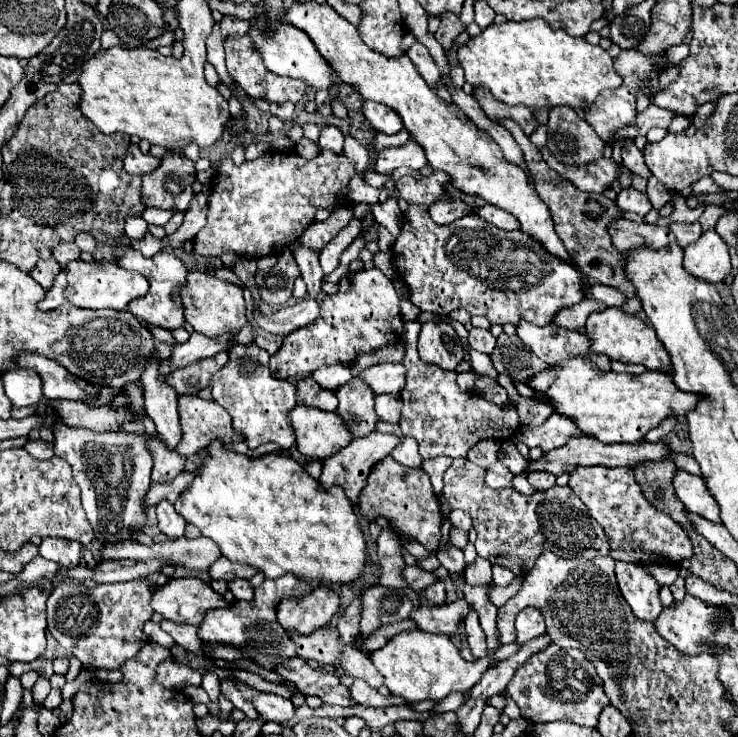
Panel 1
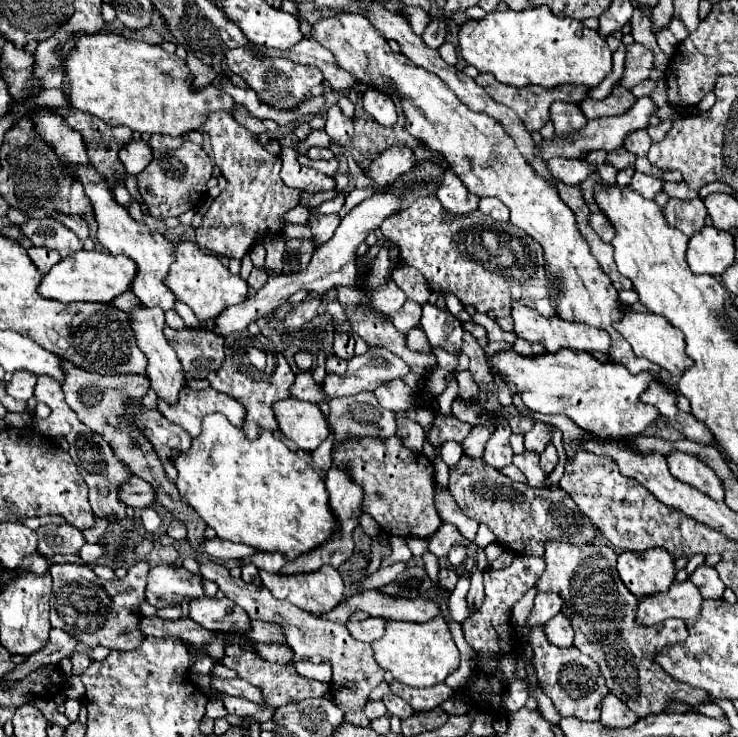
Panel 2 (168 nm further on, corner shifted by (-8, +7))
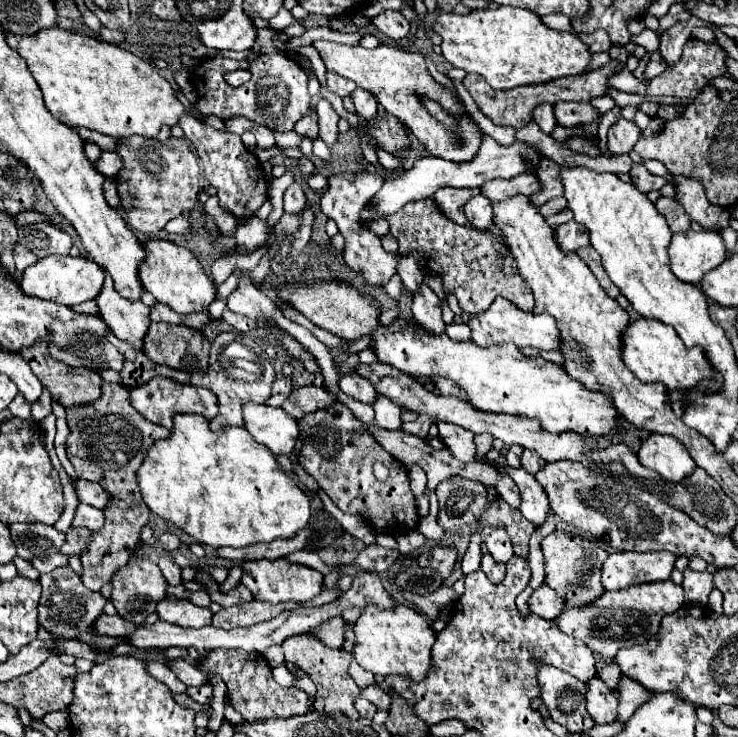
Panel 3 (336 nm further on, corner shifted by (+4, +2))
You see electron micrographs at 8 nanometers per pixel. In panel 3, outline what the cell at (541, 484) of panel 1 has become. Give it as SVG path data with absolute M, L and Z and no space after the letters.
M524 450L524 454L522 454L522 468L526 472L536 474L544 464L546 464L546 460L542 460L538 454L534 454L532 450Z

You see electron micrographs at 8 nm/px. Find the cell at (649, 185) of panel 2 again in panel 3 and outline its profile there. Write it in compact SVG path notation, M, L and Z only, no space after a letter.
M634 164L628 174L630 174L630 178L632 178L632 184L634 184L640 192L660 190L660 188L666 184L664 178L650 174L650 172L648 172L644 166L640 166L640 164Z

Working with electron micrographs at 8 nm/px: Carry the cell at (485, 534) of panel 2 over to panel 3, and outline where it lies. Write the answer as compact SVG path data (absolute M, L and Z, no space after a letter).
M502 528L492 530L492 532L488 534L488 538L484 540L484 546L488 548L490 556L492 556L496 562L508 562L508 560L514 556L510 538L508 538L506 530L502 530Z

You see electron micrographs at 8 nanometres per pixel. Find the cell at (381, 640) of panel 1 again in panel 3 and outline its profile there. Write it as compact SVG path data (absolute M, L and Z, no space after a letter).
M338 616L336 620L330 620L330 624L324 624L324 626L316 628L316 632L312 632L312 634L318 640L322 640L324 644L332 646L332 648L342 648L342 644L344 644L344 632L346 632L346 624Z

